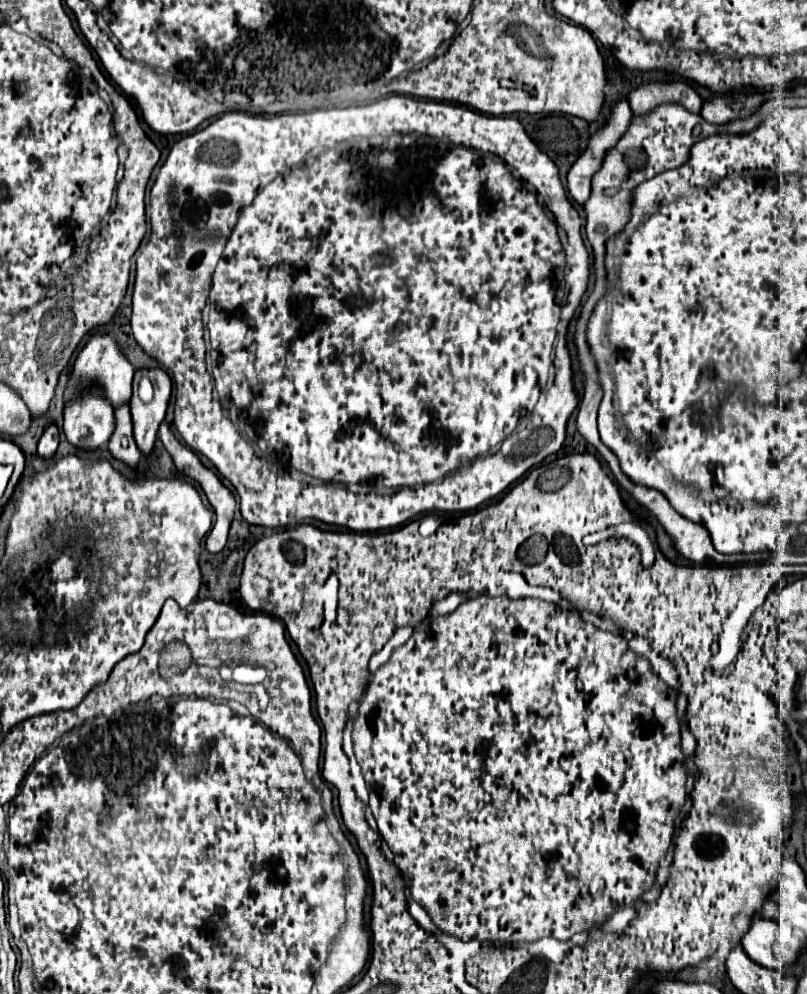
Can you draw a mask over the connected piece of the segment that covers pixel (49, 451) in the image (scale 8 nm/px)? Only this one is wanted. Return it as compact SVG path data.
M49 423L39 439L39 447L37 447L37 453L41 457L51 457L55 451L57 451L57 445L59 445L59 429L55 423Z

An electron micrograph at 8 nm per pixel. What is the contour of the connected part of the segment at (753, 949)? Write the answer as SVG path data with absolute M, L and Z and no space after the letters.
M753 917L749 923L749 929L745 931L741 945L743 951L759 965L771 967L771 969L781 969L779 959L773 953L773 943L777 941L777 929L773 919L761 919Z

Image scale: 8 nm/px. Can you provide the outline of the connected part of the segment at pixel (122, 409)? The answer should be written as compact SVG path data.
M119 405L115 409L115 431L109 439L109 451L115 459L125 461L127 465L137 465L141 451L135 445L133 433L131 433L131 415L127 405Z

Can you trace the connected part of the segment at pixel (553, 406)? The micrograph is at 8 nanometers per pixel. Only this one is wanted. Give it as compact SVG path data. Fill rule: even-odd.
M392 93L392 94L390 94L390 95L388 95L388 96L387 96L387 97L385 97L385 98L381 98L381 99L378 99L378 100L375 100L375 101L371 101L371 102L369 102L369 103L362 103L362 102L361 102L361 101L360 101L360 103L358 103L358 104L353 104L353 105L349 105L349 107L329 107L329 108L328 108L328 107L327 107L327 108L326 108L326 107L323 107L323 108L320 108L320 109L313 109L313 111L307 111L307 113L281 113L281 115L273 115L273 117L257 117L257 115L249 115L249 113L239 113L239 111L229 111L229 113L225 113L225 115L221 115L221 117L219 117L219 119L217 119L217 121L213 121L213 123L209 123L209 125L207 125L207 127L205 127L205 129L201 129L201 131L195 131L195 133L191 133L191 135L187 135L187 137L183 137L183 139L181 139L181 141L177 141L177 143L175 143L175 145L173 145L173 147L171 147L171 151L169 151L169 157L167 157L167 159L165 159L165 163L163 163L163 167L161 167L161 169L159 169L159 177L157 177L157 179L155 179L155 185L153 185L153 189L151 189L151 211L149 211L149 219L151 219L151 237L149 237L149 241L147 241L147 245L145 245L145 247L141 247L141 249L139 249L139 255L137 255L137 273L135 273L135 289L133 289L133 315L131 315L131 329L133 329L133 337L135 337L135 341L137 341L137 343L139 343L139 345L141 345L141 347L143 347L143 349L145 349L145 353L149 353L149 355L153 355L153 357L155 357L155 359L157 359L157 361L159 361L159 363L161 363L161 367L165 367L165 369L167 369L167 371L169 371L169 373L171 373L171 377L173 377L173 381L175 381L175 387L177 387L177 401L175 401L175 427L177 427L177 431L179 431L179 435L181 435L181 437L183 437L183 441L185 441L185 443L187 443L187 445L189 445L189 447L191 447L191 449L193 449L193 451L197 451L197 453L201 453L201 455L205 455L205 457L207 457L207 459L209 459L209 461L211 461L211 463L213 463L213 465L215 465L215 467L217 467L217 469L219 469L219 473L221 473L221 475L223 475L223 477L227 477L227 479L229 479L229 481L231 481L231 483L233 483L233 487L235 487L235 489L237 489L237 495L239 495L239 505L241 505L241 515L243 515L243 519L245 519L245 521L247 521L247 523L251 523L251 525L263 525L263 527L270 527L270 528L278 528L278 527L282 527L282 528L286 528L286 527L289 527L289 525L297 525L297 523L301 523L301 521L305 521L305 519L319 519L319 521L323 521L323 523L329 523L329 525L341 525L341 527L347 527L347 529L351 529L351 531L359 531L359 533L373 533L373 531L383 531L383 529L391 529L391 527L399 527L399 525L403 525L403 523L407 523L407 521L411 521L411 519L413 519L413 517L417 517L417 515L421 515L421 513L429 513L429 511L459 511L459 513L463 513L463 511L473 511L473 509L477 509L477 507L479 507L479 505L483 505L483 503L485 503L485 501L489 501L489 499L495 499L495 497L499 497L499 495L501 495L501 493L503 493L503 491L507 491L507 489L509 489L509 487L511 487L511 485L513 485L513 483L515 483L515 481L517 481L517 479L521 479L521 477L523 477L523 475L525 475L525 473L527 473L527 471L529 471L529 469L531 469L531 467L533 467L533 465L537 465L537 463L541 463L541 461L543 461L543 459L545 459L545 457L547 457L547 455L551 455L551 453L557 453L557 451L559 451L559 447L561 447L561 445L563 445L563 441L565 441L565 425L567 425L567 419L569 419L569 415L571 415L571 413L567 413L567 389L559 389L559 385L567 385L567 383L571 383L571 387L573 387L573 381L571 381L571 363L569 363L569 361L571 361L571 359L569 359L569 353L567 353L567 347L566 347L566 346L567 346L567 342L566 342L566 336L567 336L567 323L569 323L569 319L571 319L571 317L573 317L573 313L575 313L575 309L577 309L577 305L579 305L579 301L581 301L581 295L583 295L583 293L585 293L585 285L587 285L587 277L589 277L589 255L587 255L587 249L585 249L585 245L583 245L583 239L581 239L581 217L579 217L579 213L577 213L577 209L575 209L575 207L573 207L573 205L571 205L571 201L569 201L569 199L567 199L567 195L565 195L565 189L563 189L563 185L561 185L561 179L559 179L559 171L557 171L557 167L555 167L555 163L553 163L553 161L551 161L551 159L549 159L549 157L547 157L547 155L545 155L545 153L539 153L539 149L537 149L537 145L535 145L535 143L533 143L533 141L531 141L531 139L529 139L529 137L527 137L527 133L525 133L525 129L523 129L523 125L521 125L521 123L519 123L519 121L517 121L517 119L516 119L516 118L515 118L515 117L511 117L511 115L497 115L497 116L495 116L495 115L489 115L489 114L485 114L485 113L481 113L481 112L479 112L479 111L474 111L474 109L471 109L471 107L465 107L465 105L459 105L459 103L451 103L451 102L449 102L449 101L435 101L435 99L423 99L423 98L419 98L419 100L418 100L418 97L413 97L413 96L410 96L410 95L403 95L403 94L401 94L401 93ZM545 209L549 209L549 211L551 211L551 213L553 213L553 219L555 219L555 221L551 221L551 219L549 219L549 215L547 215L547 213L545 213ZM555 225L557 225L557 227L561 227L561 229L563 229L563 231L565 231L565 233L567 233L567 239L568 239L568 245L567 245L567 247L566 247L566 248L565 248L565 253L566 253L566 254L567 254L567 267L566 267L566 269L565 269L565 253L563 253L563 247L561 247L561 241L559 241L559 235L557 235L557 227L555 227ZM563 269L565 269L565 272L564 272L564 274L567 274L567 293L565 293L565 283L563 283ZM207 293L209 293L209 301L211 301L211 307L213 307L213 309L211 309L211 311L213 311L213 313L211 313L211 319L219 319L219 321L221 321L221 325L211 325L211 329L209 329L209 331L211 331L211 361L213 361L213 363L211 363L211 365L213 365L213 369L211 369L211 377L213 377L213 385L211 385L211 377L209 377L209 371L207 371L207 363L205 363L205 339L203 339L203 333L205 333L205 327L203 327L203 321L201 321L201 311L203 311L203 307L205 307L205 301L207 301ZM213 387L215 387L215 389L217 389L217 393L219 393L219 401L213 401L213 397L211 397L211 393L213 393ZM379 487L385 487L385 489L387 489L387 491L389 491L389 493L377 493L377 491L375 491L375 489L379 489Z

